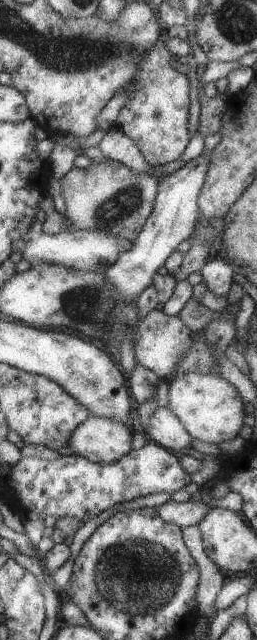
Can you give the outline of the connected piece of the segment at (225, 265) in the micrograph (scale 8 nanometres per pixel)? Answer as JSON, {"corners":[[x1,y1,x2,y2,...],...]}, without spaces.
{"corners":[[217,254,209,259,201,270,205,285,217,297,229,295,229,291,233,287,233,276,236,272,235,266,231,265,225,258,218,257]]}

